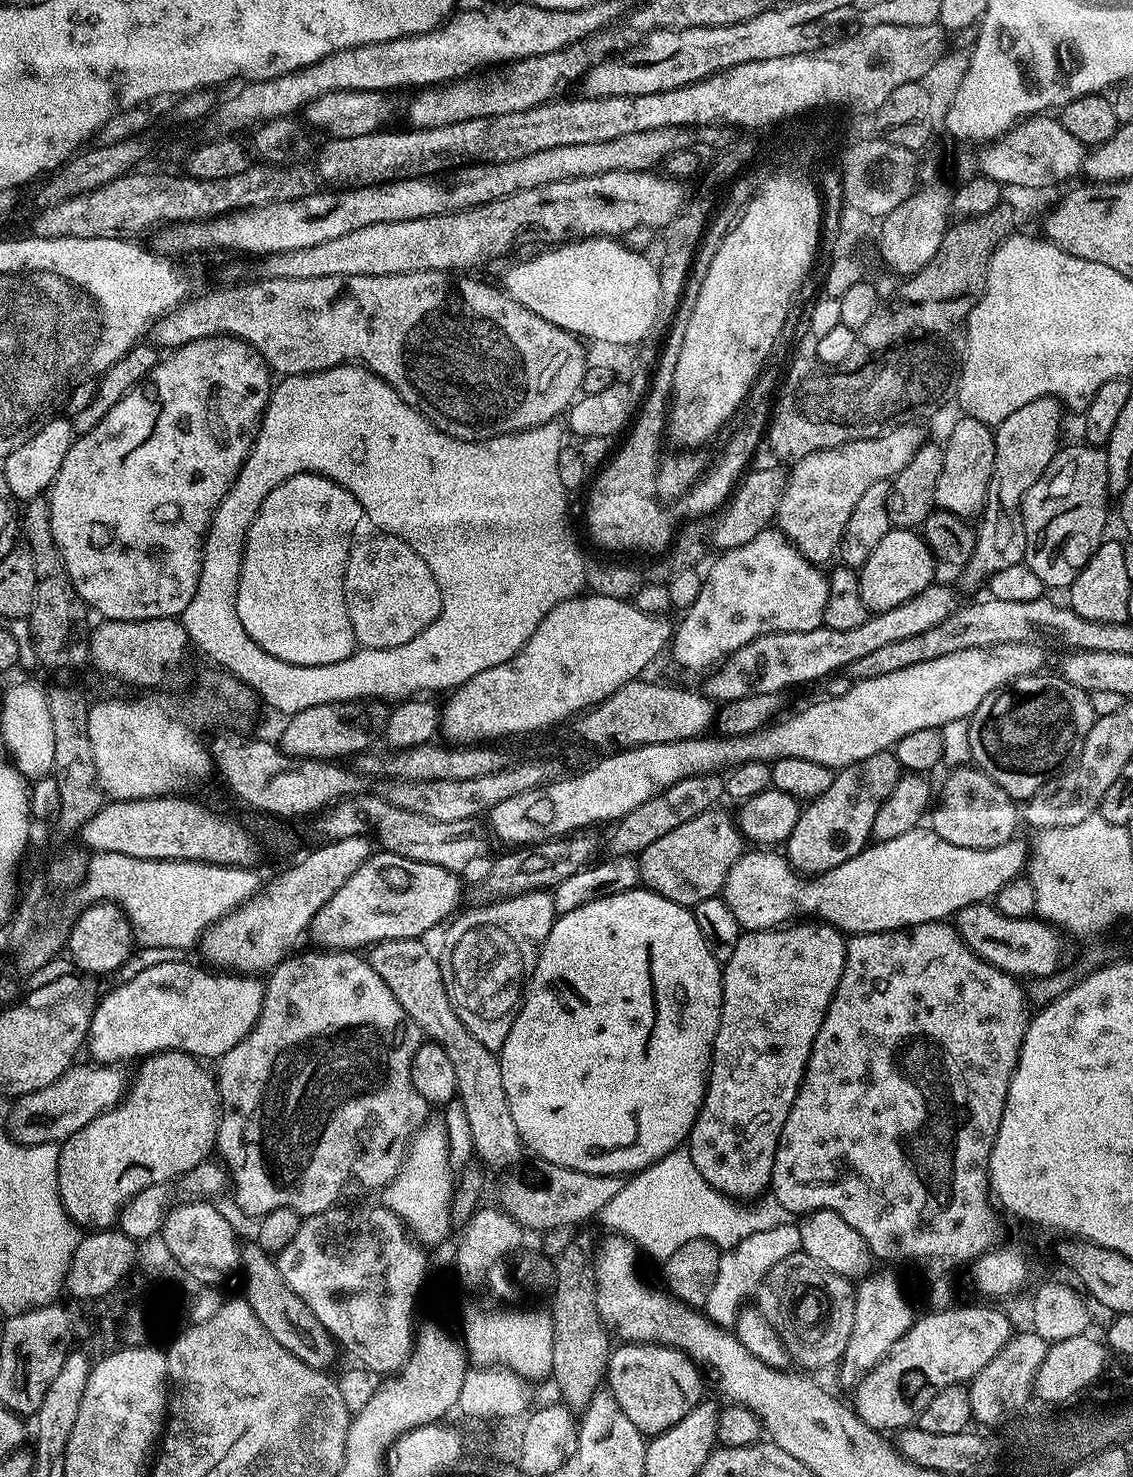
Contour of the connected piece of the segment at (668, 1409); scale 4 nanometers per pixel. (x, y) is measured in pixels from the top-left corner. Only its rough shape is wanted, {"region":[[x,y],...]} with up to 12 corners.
{"region":[[671,1344],[611,1349],[606,1388],[645,1437],[701,1403],[701,1369]]}

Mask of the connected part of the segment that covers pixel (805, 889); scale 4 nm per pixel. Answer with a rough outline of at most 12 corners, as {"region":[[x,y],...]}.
{"region":[[928,826],[811,878],[745,851],[722,899],[744,932],[819,918],[893,932],[991,901],[1020,838],[954,846]]}

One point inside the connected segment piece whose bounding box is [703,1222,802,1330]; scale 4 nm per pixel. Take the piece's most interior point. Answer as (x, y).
(742, 1269)

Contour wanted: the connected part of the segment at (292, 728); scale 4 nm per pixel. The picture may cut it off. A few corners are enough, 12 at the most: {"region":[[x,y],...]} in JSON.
{"region":[[376,698],[310,706],[279,743],[297,758],[350,756],[385,731]]}

